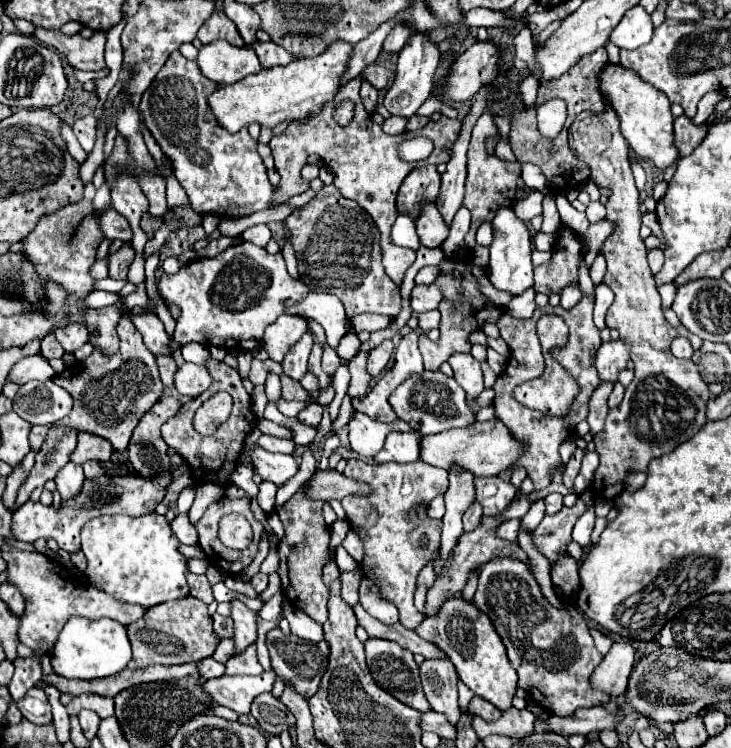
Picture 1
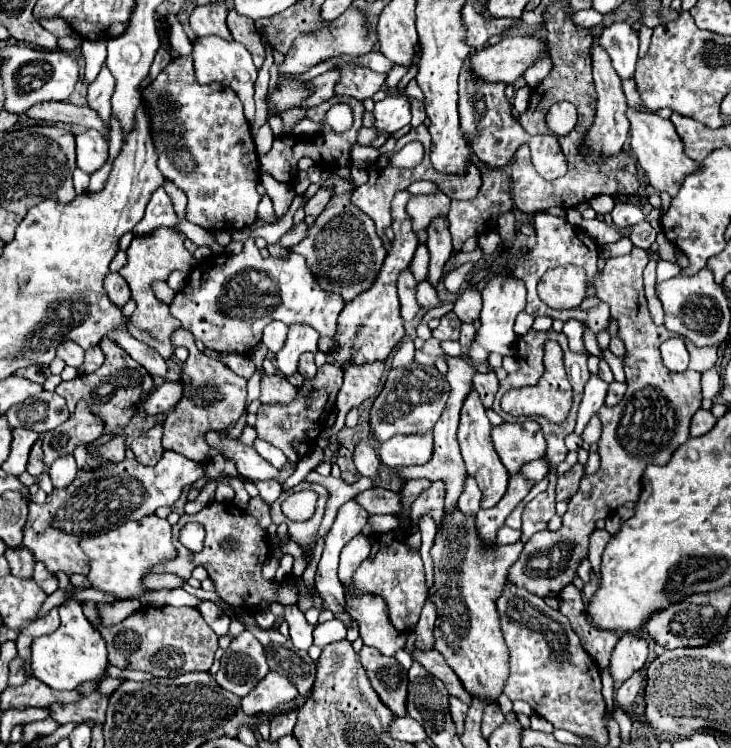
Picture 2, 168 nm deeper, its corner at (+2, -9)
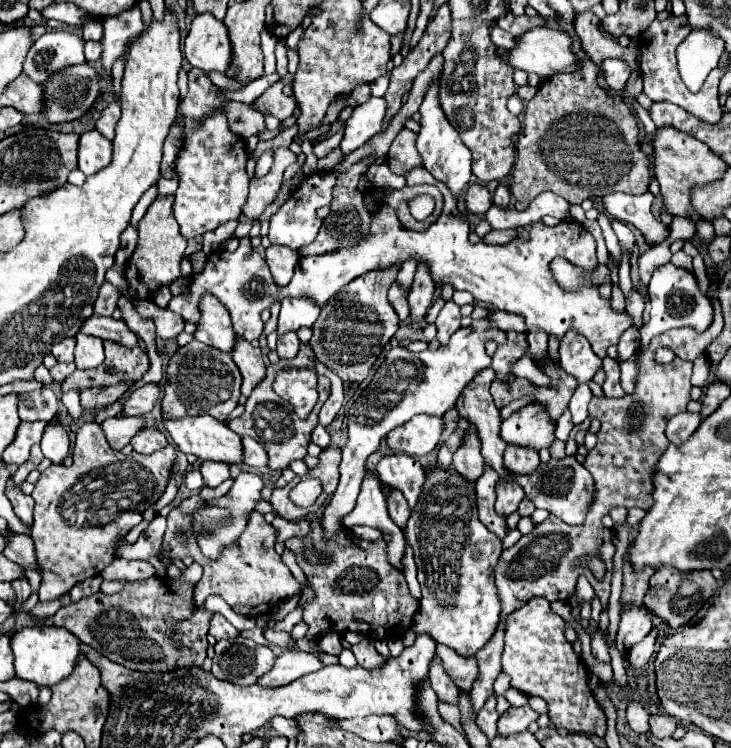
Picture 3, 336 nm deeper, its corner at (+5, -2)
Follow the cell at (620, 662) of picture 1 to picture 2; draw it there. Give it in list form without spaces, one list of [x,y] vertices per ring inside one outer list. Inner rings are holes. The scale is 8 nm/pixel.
[[[623,633],[611,655],[611,673],[617,685],[641,669],[649,657],[649,643],[641,633]]]

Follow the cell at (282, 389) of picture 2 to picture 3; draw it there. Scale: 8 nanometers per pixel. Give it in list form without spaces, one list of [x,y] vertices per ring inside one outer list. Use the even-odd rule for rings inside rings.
[[[238,340],[236,348],[232,352],[232,358],[236,362],[236,366],[242,372],[242,394],[250,396],[252,388],[258,386],[262,382],[262,376],[266,374],[266,362],[264,356],[260,352],[260,348],[252,348],[250,342],[246,340]]]

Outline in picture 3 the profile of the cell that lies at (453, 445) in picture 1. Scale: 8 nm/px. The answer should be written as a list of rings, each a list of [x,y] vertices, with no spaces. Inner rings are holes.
[[[528,404],[502,422],[500,436],[506,444],[542,450],[554,442],[554,426],[542,404]]]

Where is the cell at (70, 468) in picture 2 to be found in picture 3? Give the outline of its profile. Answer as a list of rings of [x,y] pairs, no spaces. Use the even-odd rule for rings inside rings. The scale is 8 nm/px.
[[[46,426],[42,436],[42,452],[52,464],[62,464],[70,456],[70,438],[62,426]]]

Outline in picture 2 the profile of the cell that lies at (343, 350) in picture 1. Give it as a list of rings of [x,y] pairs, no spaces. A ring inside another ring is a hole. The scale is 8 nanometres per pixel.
[[[325,363],[313,379],[303,381],[303,387],[297,389],[297,395],[289,405],[283,403],[261,405],[255,423],[257,437],[279,447],[289,459],[289,463],[297,463],[311,451],[311,447],[315,447],[315,439],[323,431],[325,419],[335,409],[335,397],[341,383],[343,383],[343,371],[333,363]]]

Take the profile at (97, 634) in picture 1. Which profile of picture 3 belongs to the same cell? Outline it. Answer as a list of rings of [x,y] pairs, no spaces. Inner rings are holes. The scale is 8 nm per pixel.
[[[54,626],[24,628],[22,632],[16,632],[12,636],[10,644],[14,652],[16,676],[22,680],[34,682],[38,686],[54,686],[62,682],[66,676],[74,672],[76,660],[80,656],[80,640],[66,628],[54,628]]]

